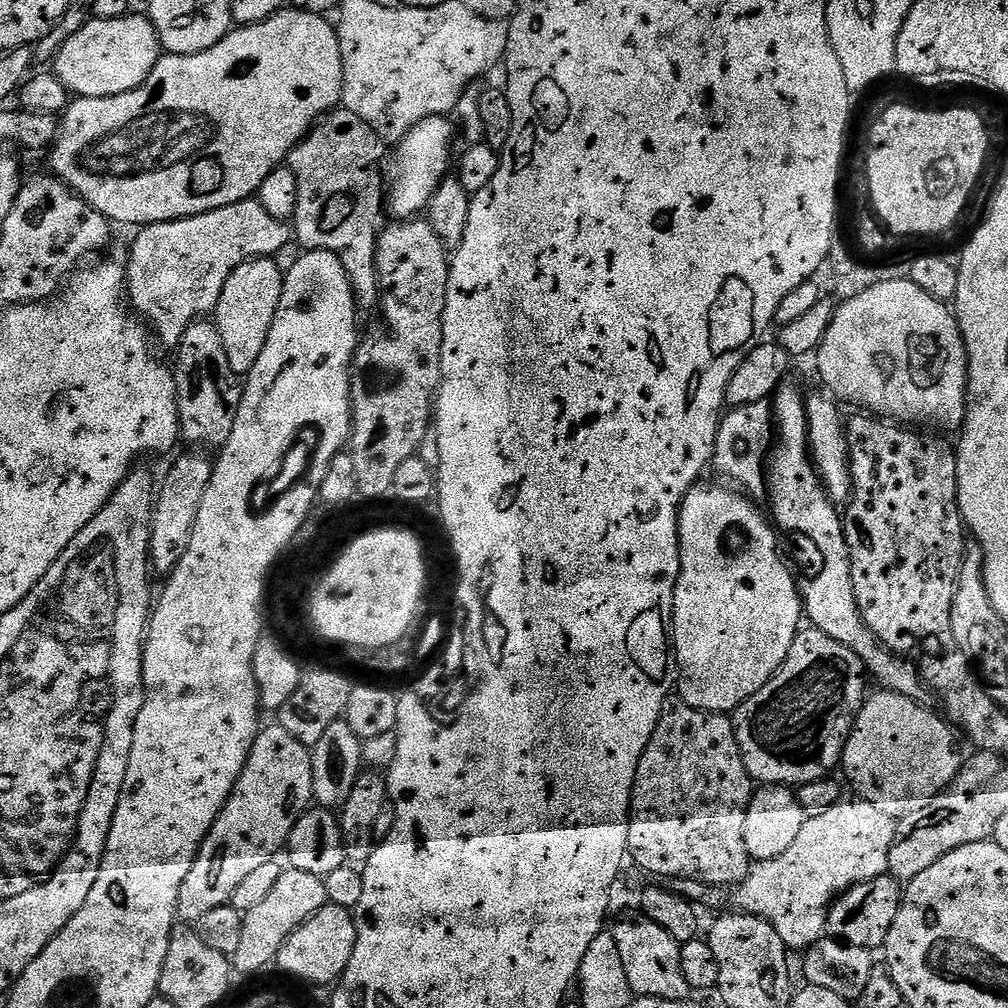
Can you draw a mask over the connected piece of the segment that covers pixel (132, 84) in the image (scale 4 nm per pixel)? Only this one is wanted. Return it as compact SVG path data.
M127 15L122 18L106 18L105 20L92 18L61 47L54 59L54 71L57 78L68 87L73 97L117 96L137 88L152 73L161 55L160 36L156 33L156 27L152 25L147 15Z

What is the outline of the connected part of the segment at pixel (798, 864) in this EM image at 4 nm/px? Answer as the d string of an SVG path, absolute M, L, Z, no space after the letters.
M841 798L837 804L830 806L830 810L809 815L793 844L784 853L778 854L778 858L753 863L749 867L748 877L735 889L735 907L770 922L790 950L807 950L825 939L828 910L843 892L849 892L856 884L889 875L890 846L896 837L897 821L870 802L851 799Z

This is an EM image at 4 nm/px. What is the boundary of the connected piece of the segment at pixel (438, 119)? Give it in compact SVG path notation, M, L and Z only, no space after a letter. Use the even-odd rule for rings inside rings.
M431 116L430 118L422 118L422 122L418 122L415 126L405 134L400 139L399 144L395 145L394 152L396 152L396 177L391 177L390 187L386 192L386 208L389 213L393 212L393 217L402 219L402 220L411 220L413 218L419 217L421 213L427 209L428 203L432 200L432 195L436 193L438 190L438 186L443 182L444 179L449 175L448 172L448 163L453 163L454 160L454 152L452 156L452 124L451 119L448 116Z

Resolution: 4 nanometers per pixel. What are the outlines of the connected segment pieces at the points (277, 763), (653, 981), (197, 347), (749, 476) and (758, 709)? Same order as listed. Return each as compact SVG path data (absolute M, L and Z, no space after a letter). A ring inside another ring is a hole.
M261 727L230 798L224 803L224 808L218 814L214 826L208 831L208 836L192 864L190 874L186 874L186 882L182 882L179 919L184 922L195 922L209 910L229 903L234 889L261 862L273 859L279 853L276 851L279 848L281 851L287 845L288 836L294 830L298 818L308 811L312 803L312 754L309 745L298 742L298 738L294 738L294 734L290 734L285 728Z
M633 910L629 916L624 916L616 925L610 928L614 942L618 942L618 954L622 958L622 967L626 970L626 982L630 982L636 996L650 998L666 998L667 1000L687 1000L690 989L682 974L682 954L680 943L658 922L650 922L643 912Z
M208 318L193 322L186 334L182 334L175 356L176 401L183 443L201 449L219 450L230 438L230 430L234 430L234 418L238 418L244 386L241 377L230 370L230 362L226 358L226 350L222 350L222 338L215 323Z
M768 400L725 411L716 435L711 467L717 468L725 476L725 481L733 480L728 482L735 485L741 493L752 498L763 497L766 492L766 465L773 443L774 408Z
M811 626L797 632L794 642L790 646L790 654L786 654L782 666L770 678L770 682L766 682L766 686L762 686L762 690L758 690L758 694L746 698L746 702L742 702L742 706L736 709L734 713L736 741L740 747L740 753L744 759L748 775L752 777L753 781L760 786L799 786L806 782L818 782L819 780L831 777L835 773L832 771L835 768L837 771L841 767L844 747L848 741L848 736L852 733L852 727L856 721L856 715L860 713L860 707L864 705L866 699L864 680L866 681L864 664L849 648L842 646L842 642L834 642L834 638L822 634L818 629Z

